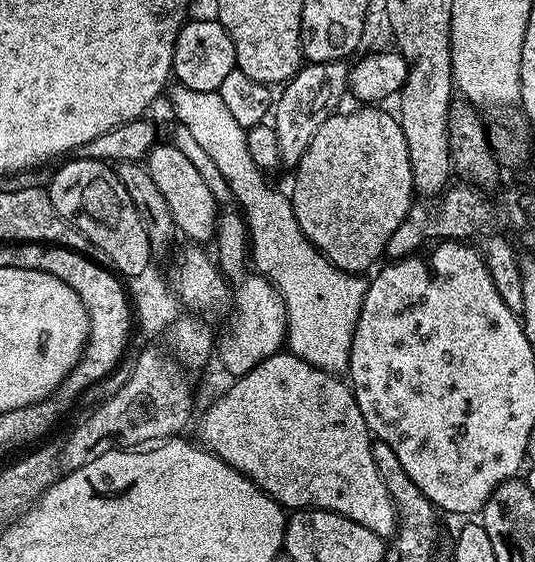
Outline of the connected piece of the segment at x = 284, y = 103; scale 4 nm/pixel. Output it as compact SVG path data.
M344 61L307 63L300 66L276 96L271 111L271 126L275 131L280 164L293 169L307 152L309 142L317 129L334 114L343 95L347 93L350 66Z

